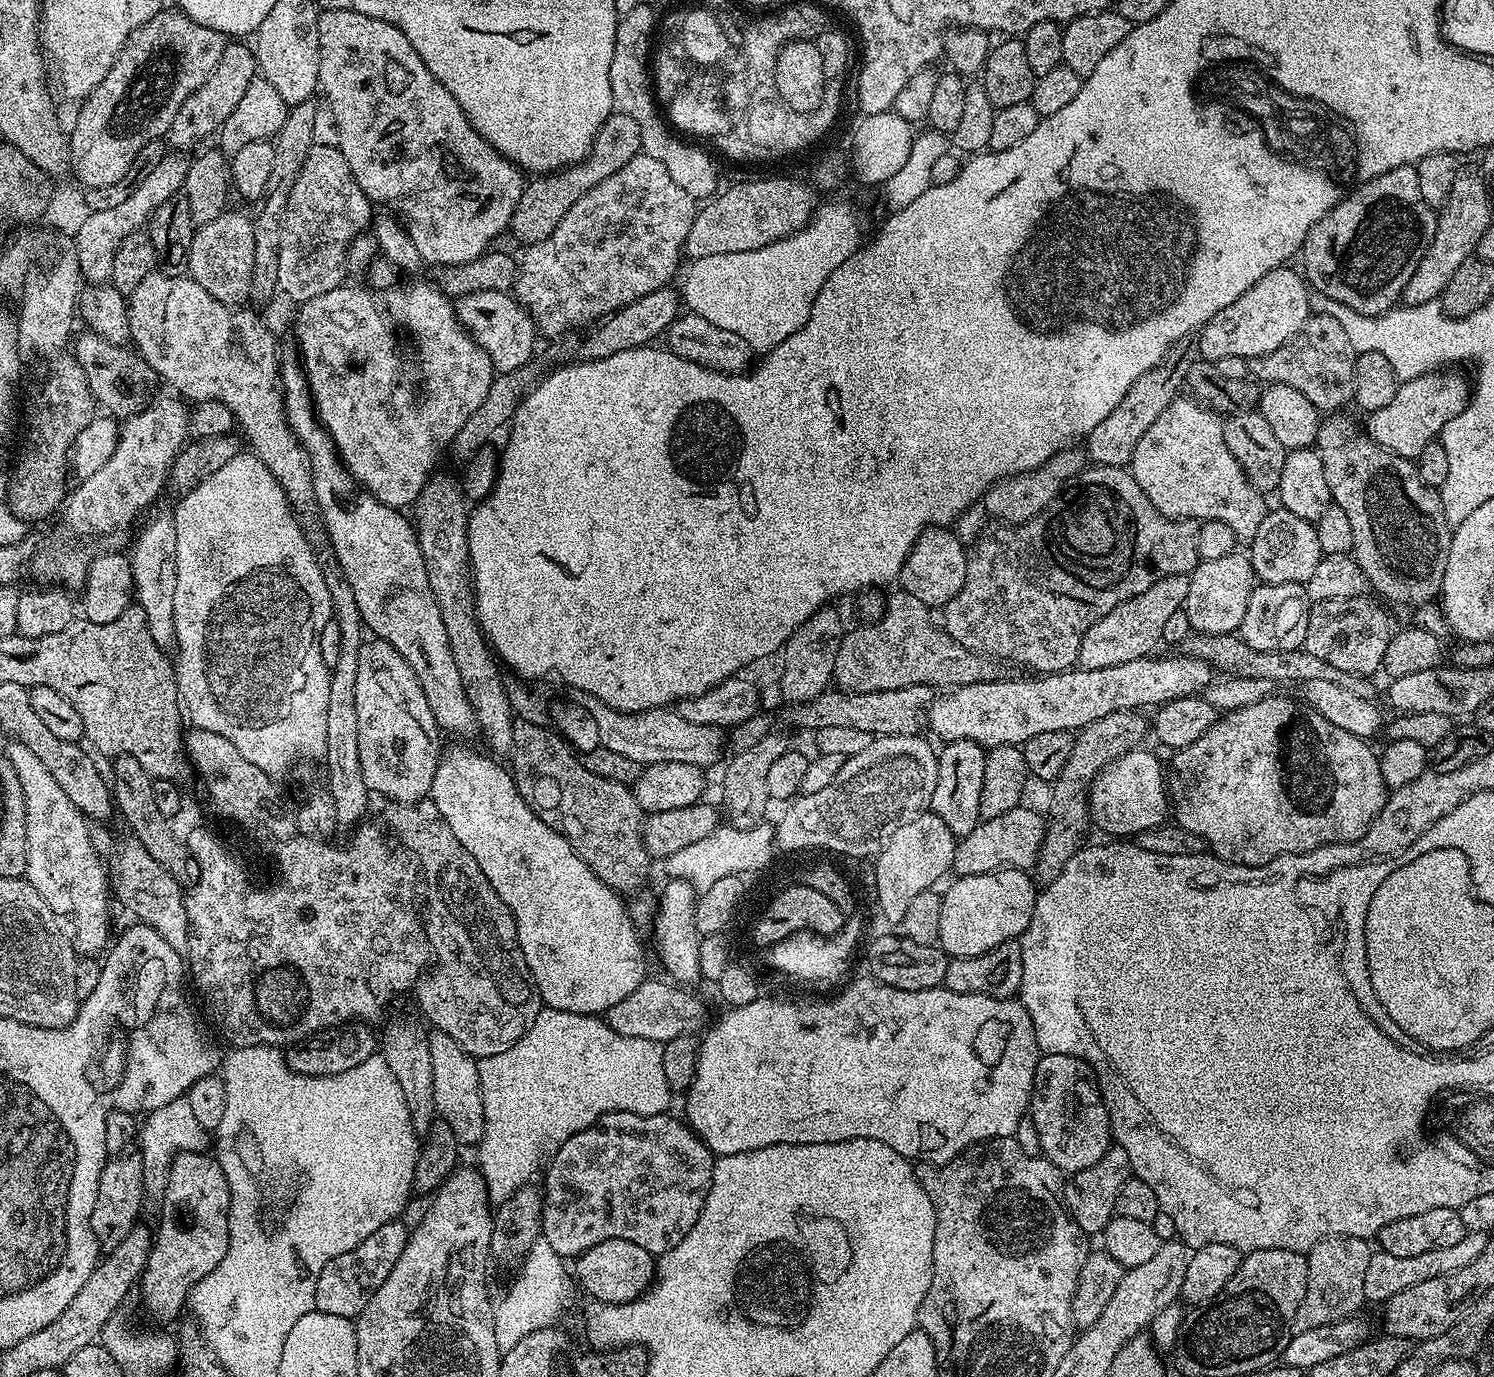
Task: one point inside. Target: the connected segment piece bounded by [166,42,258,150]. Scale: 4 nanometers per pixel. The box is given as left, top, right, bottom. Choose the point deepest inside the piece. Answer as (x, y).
(206, 110)

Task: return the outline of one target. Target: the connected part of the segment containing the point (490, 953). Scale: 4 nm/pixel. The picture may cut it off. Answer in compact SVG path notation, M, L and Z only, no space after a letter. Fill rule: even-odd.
M422 799L417 804L397 804L392 802L387 807L389 824L387 824L387 827L389 829L392 827L396 831L397 838L401 840L397 841L414 857L415 863L422 873L423 887L424 884L428 887L428 900L426 896L422 915L424 918L424 929L428 935L428 943L431 944L434 953L434 967L416 985L414 997L416 996L417 1002L420 1003L420 1008L424 1011L425 1018L432 1023L431 1027L435 1031L450 1034L450 1038L454 1038L458 1042L458 1046L462 1046L471 1056L481 1058L502 1054L502 1050L510 1050L510 1046L514 1046L514 1042L518 1042L523 1038L526 1030L530 1030L534 1018L538 1018L538 1014L542 1011L540 991L536 989L536 984L532 981L532 975L526 966L526 958L522 954L520 943L516 937L516 920L512 917L512 912L506 906L506 902L502 902L502 898L498 898L494 886L490 886L486 874L482 874L482 866L478 866L478 862L474 862L474 854L470 854L470 850L466 850L466 846L462 846L462 842L458 842L458 838L454 838L454 830L450 830L446 818L442 818L442 814L438 814L438 806L434 806L431 799Z

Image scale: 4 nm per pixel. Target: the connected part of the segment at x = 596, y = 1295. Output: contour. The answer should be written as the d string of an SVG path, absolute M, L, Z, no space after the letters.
M610 1238L606 1242L598 1242L598 1246L590 1246L590 1250L586 1250L581 1256L575 1257L574 1264L576 1264L576 1272L574 1268L575 1283L579 1285L579 1287L581 1284L581 1286L584 1287L585 1294L593 1296L593 1298L596 1299L596 1302L599 1302L600 1304L633 1304L639 1296L644 1295L644 1293L648 1291L658 1272L658 1264L652 1253L642 1250L642 1246L637 1246L635 1242L626 1242L626 1238Z

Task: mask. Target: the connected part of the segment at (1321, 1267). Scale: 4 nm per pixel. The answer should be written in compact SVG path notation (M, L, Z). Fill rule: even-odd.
M1327 1236L1318 1241L1308 1253L1308 1277L1306 1278L1306 1294L1298 1306L1298 1314L1294 1314L1293 1329L1314 1330L1314 1326L1326 1326L1335 1320L1342 1320L1345 1316L1354 1316L1361 1311L1360 1307L1366 1304L1362 1285L1366 1279L1366 1270L1374 1251L1367 1239L1359 1236Z

